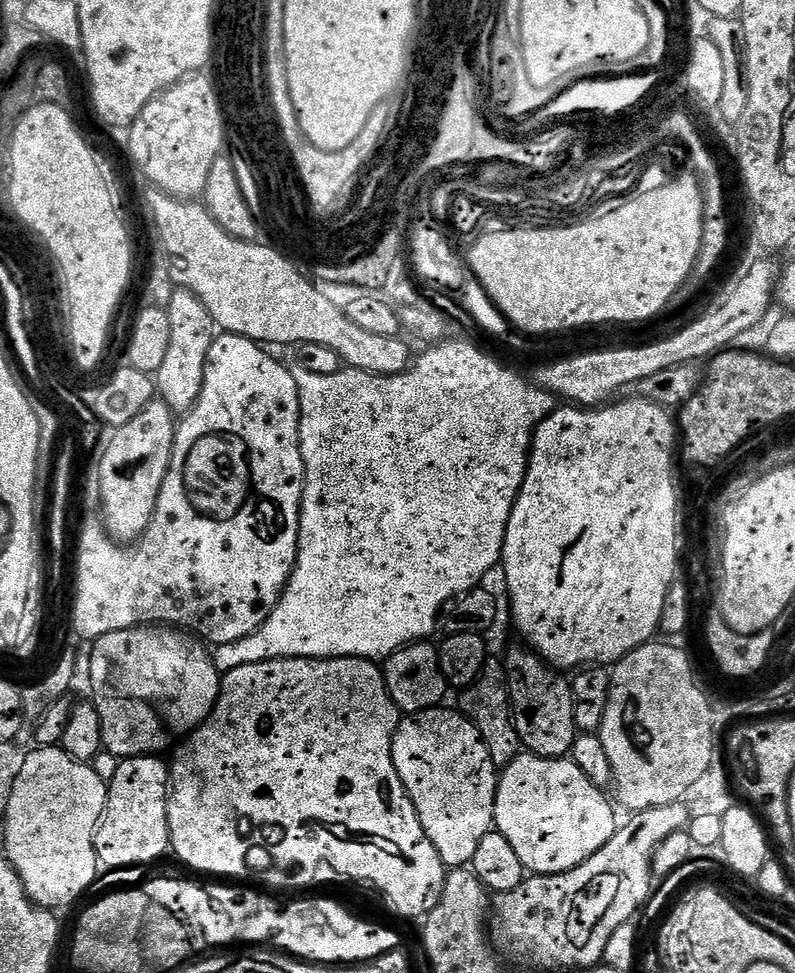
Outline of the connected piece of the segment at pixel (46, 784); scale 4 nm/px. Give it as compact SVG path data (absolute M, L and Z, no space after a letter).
M40 746L37 752L29 751L22 772L13 784L8 808L2 815L4 821L4 848L8 863L24 887L24 895L41 909L64 908L72 904L96 880L96 846L94 833L108 801L108 785L92 769L91 763L74 760L60 746Z

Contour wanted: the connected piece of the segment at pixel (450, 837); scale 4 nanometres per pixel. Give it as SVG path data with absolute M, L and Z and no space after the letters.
M448 706L405 715L392 736L392 761L402 786L416 808L422 830L438 852L438 858L444 863L445 869L471 865L474 850L478 850L478 842L482 842L482 838L486 838L486 834L494 828L498 783L496 763L490 758L490 750L478 729L472 725L471 719L467 715L459 716L451 712Z

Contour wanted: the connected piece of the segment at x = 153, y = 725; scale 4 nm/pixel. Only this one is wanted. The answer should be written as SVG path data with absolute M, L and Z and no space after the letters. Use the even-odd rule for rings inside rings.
M168 626L127 628L99 636L91 648L92 657L88 660L88 680L92 683L90 702L98 710L103 751L115 758L163 753L163 748L175 736L183 737L199 728L220 696L222 673L216 668L215 659L199 639L183 631Z

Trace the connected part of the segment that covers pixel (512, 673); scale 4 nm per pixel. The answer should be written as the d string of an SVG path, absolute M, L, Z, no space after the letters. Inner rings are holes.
M524 646L512 648L508 652L508 668L506 667L506 680L510 685L510 700L512 722L516 725L516 732L520 736L521 745L531 755L550 756L553 758L564 758L572 751L572 743L575 742L578 729L574 718L574 701L569 681L563 680L559 671L553 670L539 656L530 654L529 649Z

